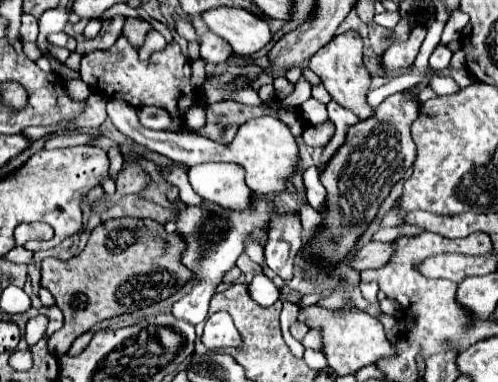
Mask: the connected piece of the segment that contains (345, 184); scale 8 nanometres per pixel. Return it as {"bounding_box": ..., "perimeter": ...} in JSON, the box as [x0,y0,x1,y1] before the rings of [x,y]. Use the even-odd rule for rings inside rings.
{"bounding_box":[300,92,416,282],"perimeter":[[[400,92],[388,96],[378,106],[374,118],[360,120],[348,128],[346,142],[320,172],[320,182],[326,188],[322,226],[310,236],[300,252],[300,270],[306,274],[308,282],[324,282],[330,278],[330,270],[340,270],[344,266],[358,238],[376,218],[392,186],[402,178],[402,172],[414,164],[416,144],[410,138],[410,124],[416,118],[416,98]]]}

